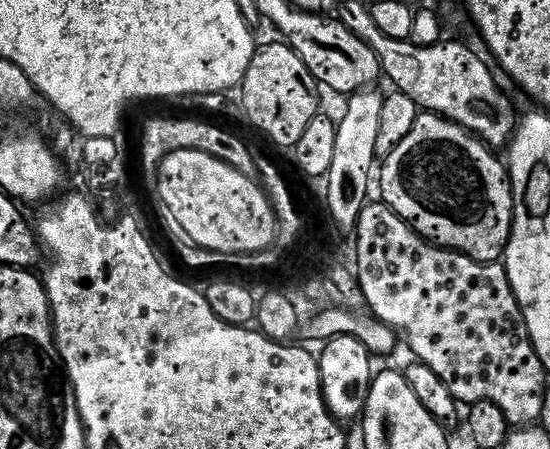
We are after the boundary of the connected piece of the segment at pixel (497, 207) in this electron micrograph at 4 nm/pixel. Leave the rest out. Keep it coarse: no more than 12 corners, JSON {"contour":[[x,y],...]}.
{"contour":[[419,113],[381,201],[431,244],[497,263],[514,191],[462,127]]}

